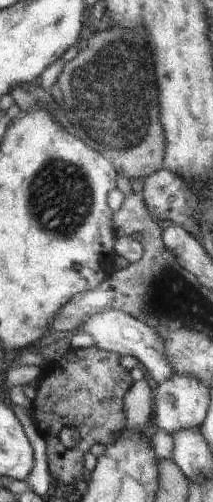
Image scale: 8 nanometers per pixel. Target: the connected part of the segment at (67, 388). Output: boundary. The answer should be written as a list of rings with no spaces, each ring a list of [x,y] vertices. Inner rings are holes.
[[[88,347],[70,349],[62,358],[42,365],[42,380],[38,380],[36,398],[31,400],[31,410],[34,413],[34,424],[38,434],[46,441],[46,456],[49,466],[49,474],[54,480],[60,480],[66,484],[79,482],[86,469],[84,456],[93,444],[114,444],[120,434],[125,430],[125,416],[123,398],[130,390],[134,380],[129,371],[120,364],[121,355],[108,352],[100,348]],[[72,425],[80,434],[81,440],[72,448],[68,448],[60,442],[60,431]]]

